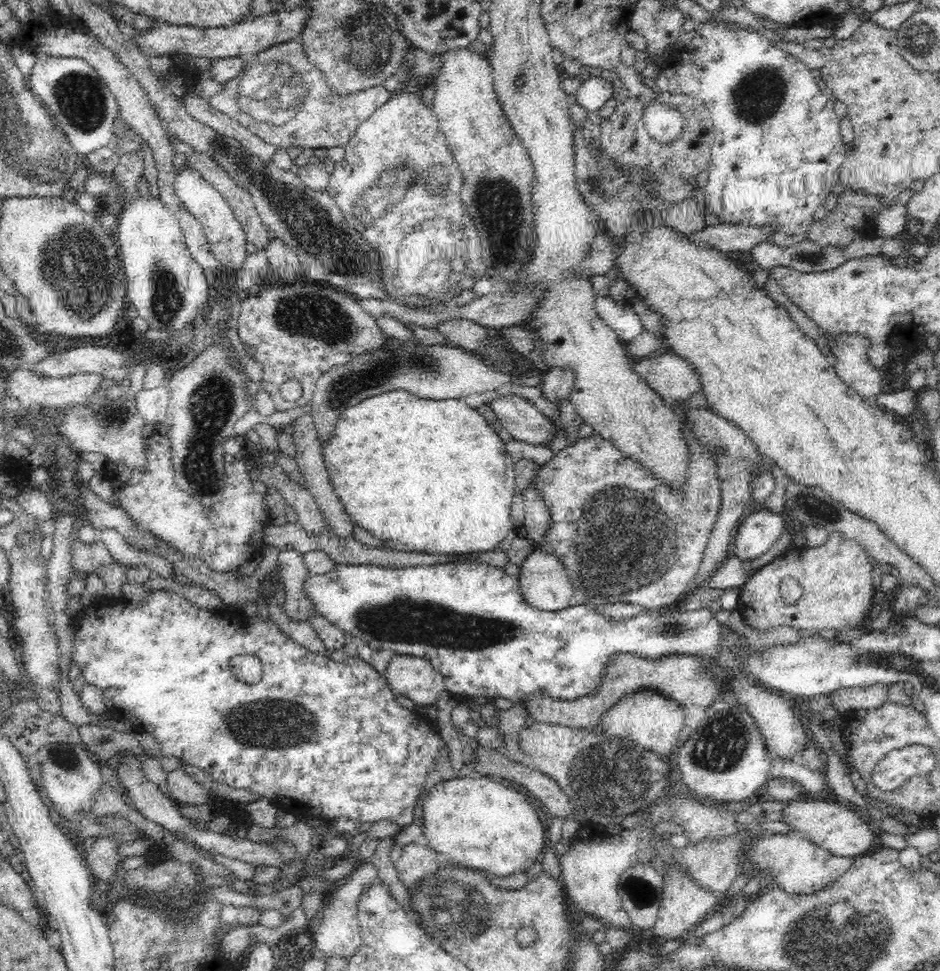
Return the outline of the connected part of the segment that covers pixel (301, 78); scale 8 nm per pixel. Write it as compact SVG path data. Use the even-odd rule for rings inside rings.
M288 41L268 47L254 58L244 65L236 78L225 82L222 90L209 98L209 103L216 112L227 114L276 148L345 147L358 126L391 95L384 84L352 94L332 93L322 71L308 60L298 42Z

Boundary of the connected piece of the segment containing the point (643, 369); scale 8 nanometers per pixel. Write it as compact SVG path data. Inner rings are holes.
M671 351L642 357L633 365L634 372L665 401L686 401L700 390L698 371L685 358Z

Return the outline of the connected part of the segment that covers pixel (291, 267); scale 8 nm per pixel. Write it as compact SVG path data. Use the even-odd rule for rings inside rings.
M270 237L270 244L265 252L277 283L291 283L303 278L298 255L280 238Z

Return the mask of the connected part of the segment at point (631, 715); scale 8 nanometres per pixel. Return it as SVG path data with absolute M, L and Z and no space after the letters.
M644 690L622 697L622 700L606 712L598 731L624 737L628 742L664 758L670 755L678 743L684 720L684 708L678 702L652 690Z

